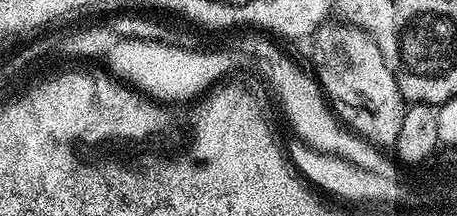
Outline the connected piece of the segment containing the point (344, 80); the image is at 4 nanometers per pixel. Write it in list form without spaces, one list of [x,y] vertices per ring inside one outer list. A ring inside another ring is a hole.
[[[334,20],[326,21],[312,35],[312,69],[323,76],[323,82],[327,84],[329,92],[337,100],[347,104],[347,108],[339,108],[339,110],[345,114],[345,118],[349,122],[353,122],[359,128],[361,137],[373,146],[382,148],[385,144],[391,144],[391,140],[397,136],[393,136],[393,130],[387,130],[387,120],[385,120],[383,130],[375,130],[379,126],[371,126],[371,122],[375,124],[377,120],[369,120],[369,114],[365,110],[369,108],[367,102],[373,98],[371,92],[373,94],[385,92],[385,76],[383,74],[387,74],[387,78],[394,78],[394,74],[388,68],[378,44],[368,31],[346,20]],[[357,112],[365,112],[365,114],[357,114]]]

